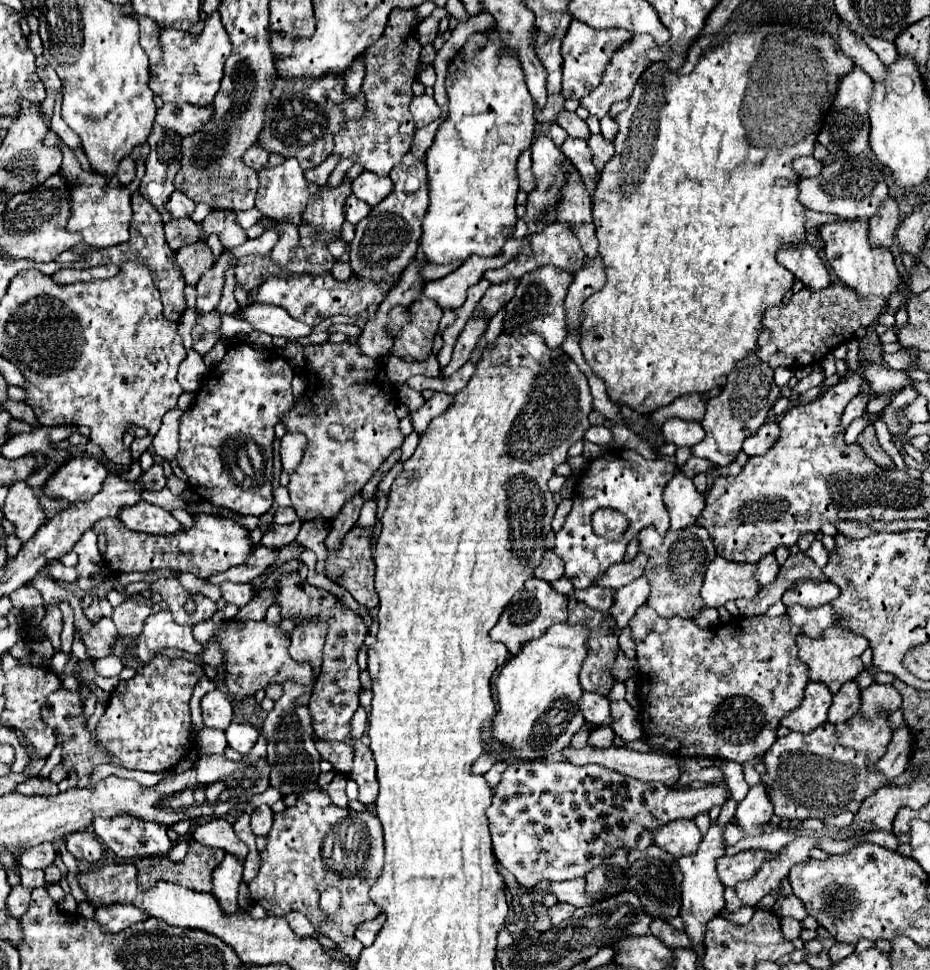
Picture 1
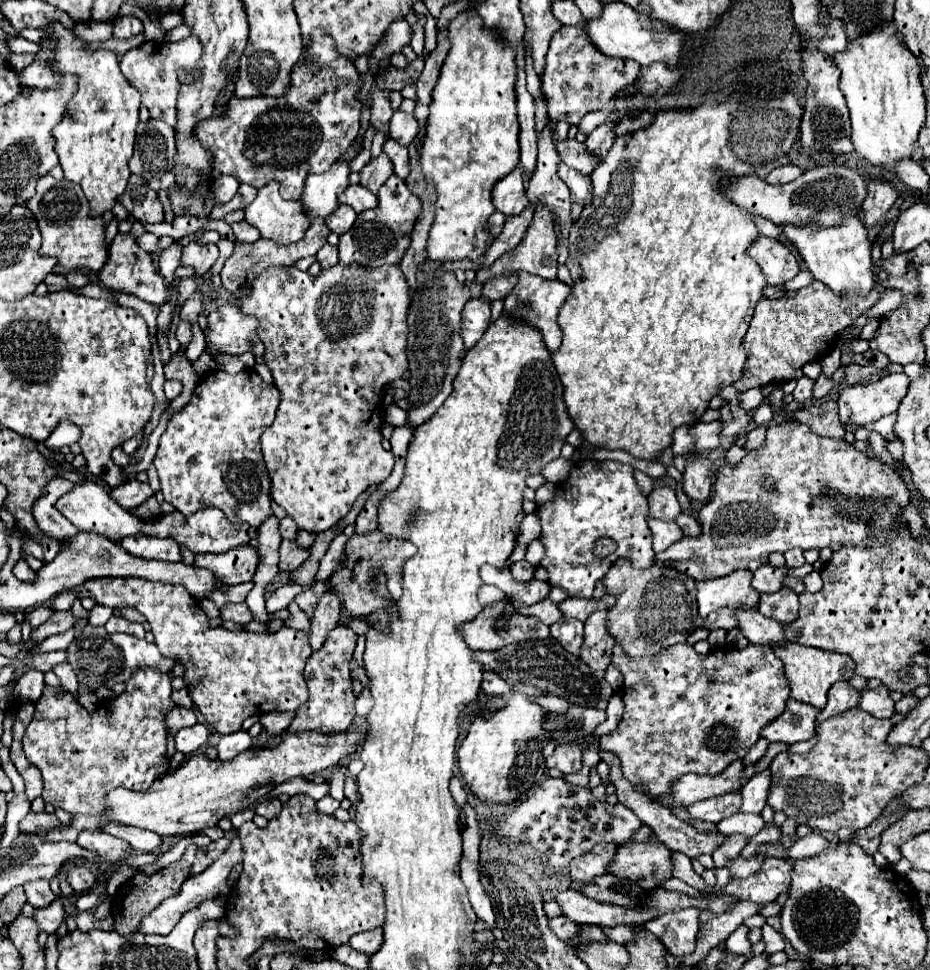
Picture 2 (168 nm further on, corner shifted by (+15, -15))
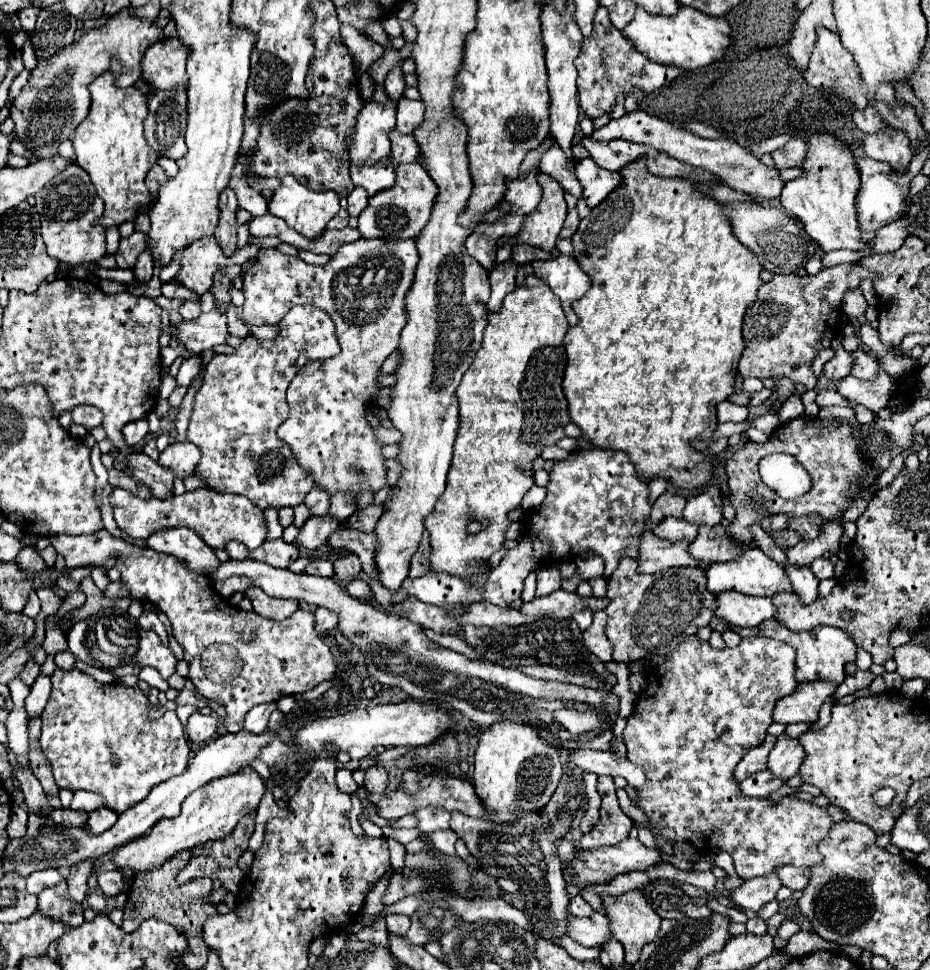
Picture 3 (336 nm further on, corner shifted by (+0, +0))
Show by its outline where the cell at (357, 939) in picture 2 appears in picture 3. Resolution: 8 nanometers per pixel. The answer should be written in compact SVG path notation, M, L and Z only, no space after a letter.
M389 914L385 916L385 922L387 922L389 934L395 934L395 936L403 936L411 926L411 920L403 914Z

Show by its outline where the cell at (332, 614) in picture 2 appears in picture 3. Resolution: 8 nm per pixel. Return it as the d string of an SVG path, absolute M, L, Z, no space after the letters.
M349 554L347 558L341 558L333 564L335 568L335 578L339 578L341 584L347 584L351 580L355 580L355 576L361 572L361 562L355 554Z

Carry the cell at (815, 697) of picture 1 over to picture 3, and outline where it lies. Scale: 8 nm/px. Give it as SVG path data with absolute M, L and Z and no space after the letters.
M801 682L795 688L795 694L785 696L777 702L773 710L773 722L797 724L797 722L817 722L819 710L827 698L835 694L837 686L819 682Z

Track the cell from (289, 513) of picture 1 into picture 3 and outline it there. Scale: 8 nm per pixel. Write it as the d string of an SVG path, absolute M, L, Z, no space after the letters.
M313 488L305 496L305 506L311 510L313 516L325 516L327 508L329 508L329 496L327 496L327 492L319 492L319 488Z

